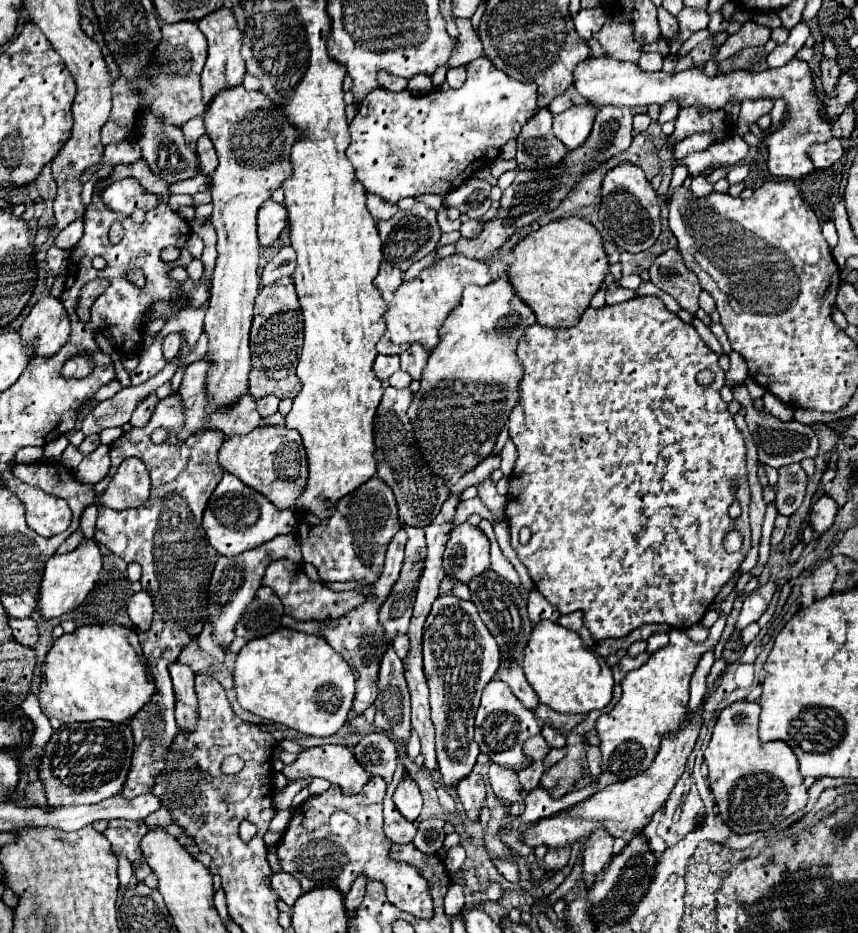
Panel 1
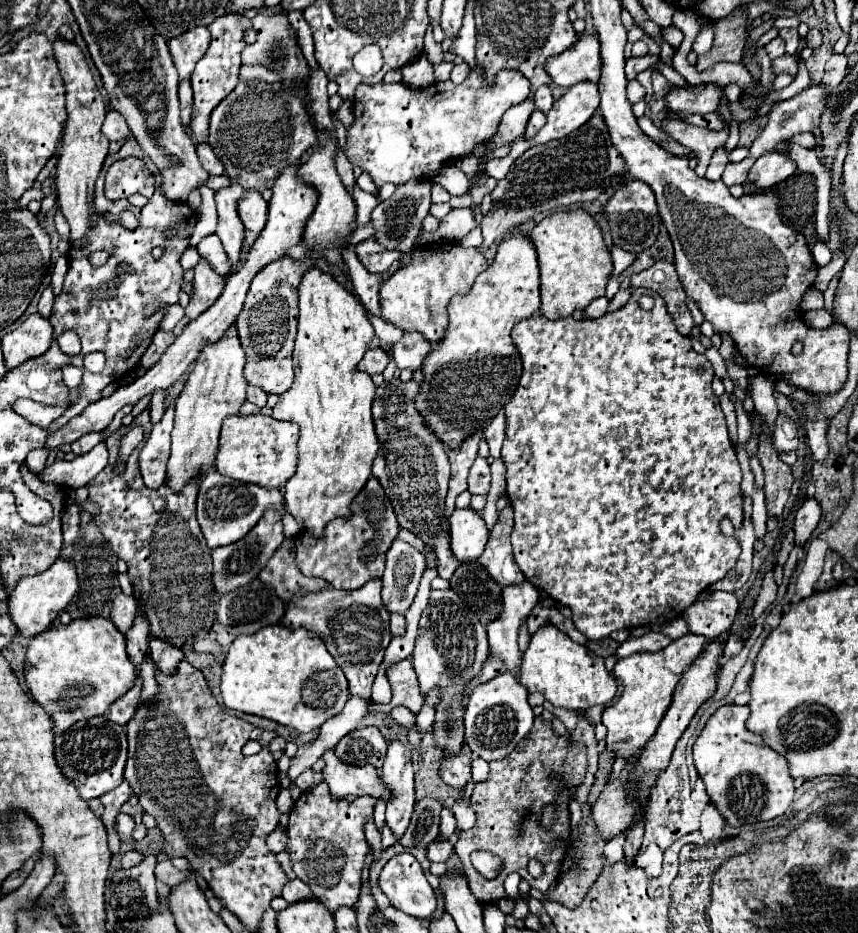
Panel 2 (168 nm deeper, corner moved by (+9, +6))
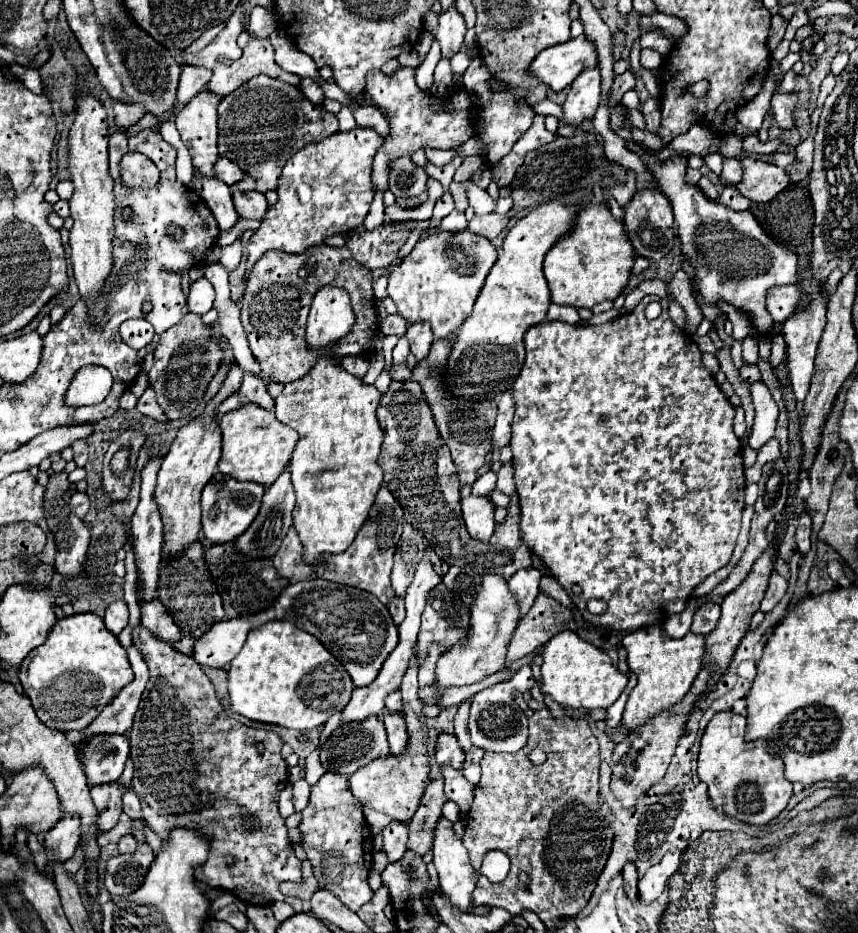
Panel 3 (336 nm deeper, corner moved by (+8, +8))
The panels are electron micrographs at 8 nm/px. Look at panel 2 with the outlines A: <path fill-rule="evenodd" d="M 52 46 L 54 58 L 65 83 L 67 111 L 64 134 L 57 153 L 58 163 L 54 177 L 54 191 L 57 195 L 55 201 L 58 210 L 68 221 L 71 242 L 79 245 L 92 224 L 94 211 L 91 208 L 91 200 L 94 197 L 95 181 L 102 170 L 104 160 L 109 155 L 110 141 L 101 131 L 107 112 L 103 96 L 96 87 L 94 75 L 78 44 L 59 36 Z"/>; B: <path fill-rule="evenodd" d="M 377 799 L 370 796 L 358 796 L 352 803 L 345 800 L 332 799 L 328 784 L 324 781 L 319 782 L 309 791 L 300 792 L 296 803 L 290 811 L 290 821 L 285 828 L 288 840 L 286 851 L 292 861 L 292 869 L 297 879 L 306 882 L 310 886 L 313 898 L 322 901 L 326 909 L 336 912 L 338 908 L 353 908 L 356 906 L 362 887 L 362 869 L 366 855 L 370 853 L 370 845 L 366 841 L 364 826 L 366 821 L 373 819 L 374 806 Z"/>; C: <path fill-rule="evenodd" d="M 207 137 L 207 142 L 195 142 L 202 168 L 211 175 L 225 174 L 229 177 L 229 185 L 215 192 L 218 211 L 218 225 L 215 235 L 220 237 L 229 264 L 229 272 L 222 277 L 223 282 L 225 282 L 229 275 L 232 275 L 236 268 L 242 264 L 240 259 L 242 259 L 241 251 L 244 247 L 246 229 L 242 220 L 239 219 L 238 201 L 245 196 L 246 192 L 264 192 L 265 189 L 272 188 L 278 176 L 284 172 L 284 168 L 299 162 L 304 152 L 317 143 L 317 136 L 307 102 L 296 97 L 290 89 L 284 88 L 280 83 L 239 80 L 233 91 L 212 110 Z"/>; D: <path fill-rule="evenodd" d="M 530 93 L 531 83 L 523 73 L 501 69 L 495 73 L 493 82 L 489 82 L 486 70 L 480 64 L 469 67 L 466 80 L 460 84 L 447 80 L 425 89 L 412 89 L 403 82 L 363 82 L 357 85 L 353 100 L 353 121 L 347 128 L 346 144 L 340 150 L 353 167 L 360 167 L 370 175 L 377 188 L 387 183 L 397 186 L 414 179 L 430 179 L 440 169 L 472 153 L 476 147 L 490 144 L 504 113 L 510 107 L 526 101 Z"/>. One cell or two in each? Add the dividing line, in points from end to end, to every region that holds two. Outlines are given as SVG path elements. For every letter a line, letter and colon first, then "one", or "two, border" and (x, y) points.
A: one
B: one
C: two, border (207, 141), (217, 159), (224, 166), (225, 173)
D: one

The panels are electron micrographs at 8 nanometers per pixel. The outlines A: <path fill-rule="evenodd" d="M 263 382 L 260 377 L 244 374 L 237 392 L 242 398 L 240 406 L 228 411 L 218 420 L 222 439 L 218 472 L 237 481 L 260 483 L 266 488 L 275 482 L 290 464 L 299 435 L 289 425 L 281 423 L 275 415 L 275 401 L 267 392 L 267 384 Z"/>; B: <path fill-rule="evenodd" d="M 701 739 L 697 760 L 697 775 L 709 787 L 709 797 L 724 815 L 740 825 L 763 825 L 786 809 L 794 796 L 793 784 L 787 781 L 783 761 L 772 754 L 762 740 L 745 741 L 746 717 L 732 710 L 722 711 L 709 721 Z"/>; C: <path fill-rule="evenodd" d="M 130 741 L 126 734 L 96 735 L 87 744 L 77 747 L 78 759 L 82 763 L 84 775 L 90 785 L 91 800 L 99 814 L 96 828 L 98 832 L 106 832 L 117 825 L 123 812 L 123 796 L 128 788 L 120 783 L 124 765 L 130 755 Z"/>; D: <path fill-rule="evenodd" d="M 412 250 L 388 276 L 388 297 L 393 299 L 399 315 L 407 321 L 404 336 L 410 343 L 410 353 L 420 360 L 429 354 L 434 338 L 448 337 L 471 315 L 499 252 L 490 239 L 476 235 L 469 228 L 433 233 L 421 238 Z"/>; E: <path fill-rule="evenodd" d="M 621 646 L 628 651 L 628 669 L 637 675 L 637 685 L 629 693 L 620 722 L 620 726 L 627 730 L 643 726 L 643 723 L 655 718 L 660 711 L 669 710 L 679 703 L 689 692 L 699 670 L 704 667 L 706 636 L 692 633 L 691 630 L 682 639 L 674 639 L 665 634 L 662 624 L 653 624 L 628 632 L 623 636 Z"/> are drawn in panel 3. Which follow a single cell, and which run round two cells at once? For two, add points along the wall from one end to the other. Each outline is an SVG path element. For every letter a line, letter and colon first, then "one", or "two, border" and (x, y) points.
A: two, border (242, 402), (254, 402), (264, 408), (273, 410)
B: one
C: two, border (119, 780), (104, 782), (90, 786)
D: two, border (408, 324), (426, 321), (431, 326), (434, 337)
E: one

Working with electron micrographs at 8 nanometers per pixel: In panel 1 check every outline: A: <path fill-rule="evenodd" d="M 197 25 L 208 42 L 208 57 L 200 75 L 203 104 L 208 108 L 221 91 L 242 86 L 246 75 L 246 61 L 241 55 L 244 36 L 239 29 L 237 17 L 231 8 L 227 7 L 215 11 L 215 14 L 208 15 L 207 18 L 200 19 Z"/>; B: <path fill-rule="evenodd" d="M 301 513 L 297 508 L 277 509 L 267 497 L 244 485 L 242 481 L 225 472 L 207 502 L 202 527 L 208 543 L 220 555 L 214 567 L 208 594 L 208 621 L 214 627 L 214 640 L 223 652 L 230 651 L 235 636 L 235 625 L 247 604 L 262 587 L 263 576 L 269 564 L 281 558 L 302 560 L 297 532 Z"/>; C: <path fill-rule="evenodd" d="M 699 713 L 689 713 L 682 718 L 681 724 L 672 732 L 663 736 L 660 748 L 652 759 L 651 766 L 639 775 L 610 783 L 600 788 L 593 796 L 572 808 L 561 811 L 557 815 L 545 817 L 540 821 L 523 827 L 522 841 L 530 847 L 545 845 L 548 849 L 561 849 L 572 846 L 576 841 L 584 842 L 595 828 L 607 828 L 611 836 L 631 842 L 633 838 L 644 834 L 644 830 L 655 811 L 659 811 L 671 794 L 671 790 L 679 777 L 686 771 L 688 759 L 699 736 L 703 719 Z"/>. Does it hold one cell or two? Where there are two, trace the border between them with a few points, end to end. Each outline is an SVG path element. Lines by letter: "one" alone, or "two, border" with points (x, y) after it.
A: one
B: two, border (296, 534), (278, 534), (258, 546), (243, 550), (235, 556), (220, 556)
C: one

